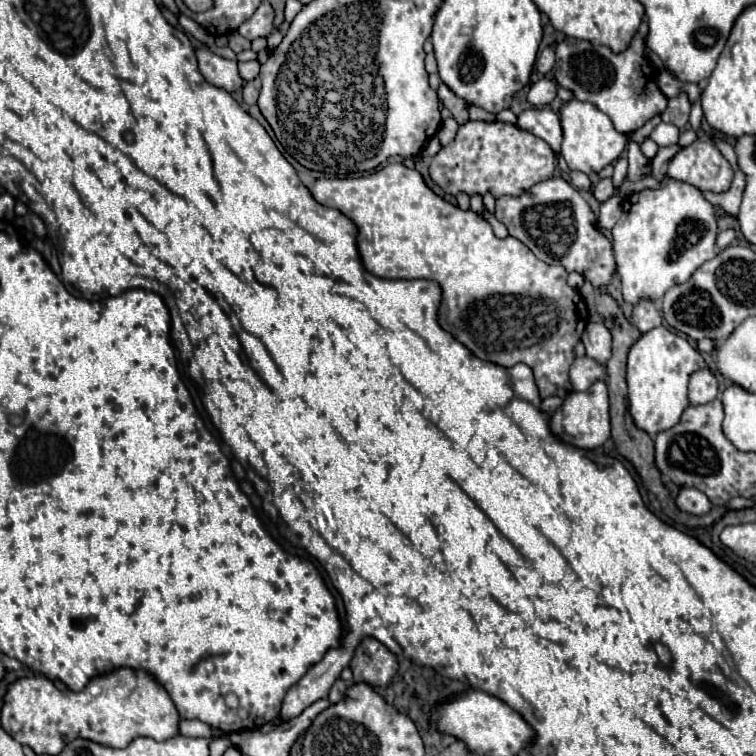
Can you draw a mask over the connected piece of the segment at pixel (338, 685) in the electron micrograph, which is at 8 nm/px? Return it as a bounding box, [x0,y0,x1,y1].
[329,679,347,703]

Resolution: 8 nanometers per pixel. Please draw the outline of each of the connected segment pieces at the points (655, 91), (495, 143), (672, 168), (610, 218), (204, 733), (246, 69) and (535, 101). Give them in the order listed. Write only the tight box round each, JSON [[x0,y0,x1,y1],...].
[[553,21,669,135],[429,121,555,199],[667,141,733,193],[597,195,623,227],[179,719,215,737],[239,61,259,81],[529,79,557,107]]

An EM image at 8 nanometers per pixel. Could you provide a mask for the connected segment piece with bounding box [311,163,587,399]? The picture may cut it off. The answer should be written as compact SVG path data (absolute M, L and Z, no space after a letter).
M389 163L383 169L363 177L319 177L311 195L325 207L333 207L347 215L357 227L357 249L363 267L383 279L433 279L441 285L441 305L437 321L443 331L451 333L475 357L513 367L525 363L533 369L541 399L571 393L569 367L575 359L573 345L581 339L587 325L587 307L583 297L567 285L563 265L547 265L539 261L515 237L497 239L491 225L473 211L461 211L435 195L423 177L401 163Z

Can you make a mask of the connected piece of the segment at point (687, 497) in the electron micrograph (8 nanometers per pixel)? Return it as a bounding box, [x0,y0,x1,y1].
[675,489,711,515]

